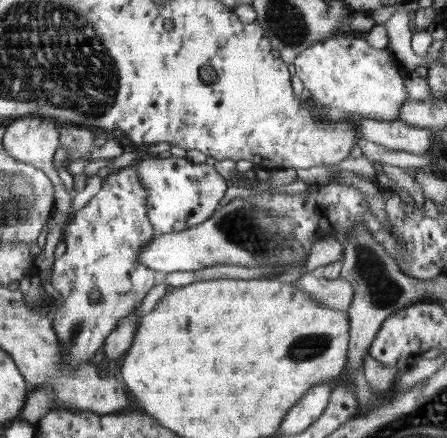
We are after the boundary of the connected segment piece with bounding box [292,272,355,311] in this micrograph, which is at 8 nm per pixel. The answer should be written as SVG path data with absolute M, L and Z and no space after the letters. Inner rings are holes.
M307 272L292 284L299 290L310 292L322 306L331 310L348 311L355 298L354 285L342 277L336 280L327 280L317 278Z

